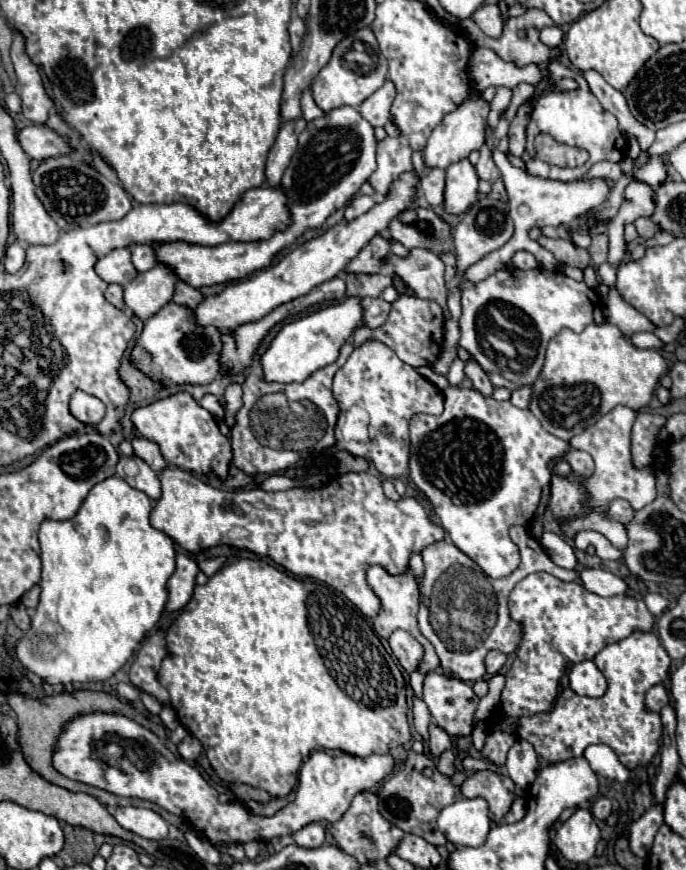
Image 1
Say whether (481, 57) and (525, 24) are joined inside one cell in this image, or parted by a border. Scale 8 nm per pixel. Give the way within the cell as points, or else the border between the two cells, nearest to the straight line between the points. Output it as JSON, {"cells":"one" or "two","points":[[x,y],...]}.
{"cells":"two","points":[[474,47],[492,49],[492,51],[498,54],[500,59],[515,63],[519,68],[525,67],[530,63],[543,67]]}

